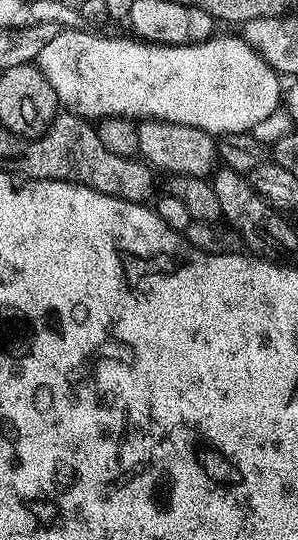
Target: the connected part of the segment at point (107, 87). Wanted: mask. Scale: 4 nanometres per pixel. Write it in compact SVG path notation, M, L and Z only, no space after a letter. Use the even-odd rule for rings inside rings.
M58 31L55 39L39 51L36 64L47 75L47 83L55 87L55 95L62 106L67 107L68 112L76 113L78 117L86 119L100 119L103 117L132 117L134 119L152 119L155 121L170 121L171 123L183 123L187 127L199 127L203 131L214 135L227 133L248 134L253 128L264 126L267 115L271 115L282 104L281 81L282 78L266 63L263 58L250 47L248 40L241 37L218 37L212 35L205 41L186 45L161 45L150 44L142 39L129 37L100 37L94 31Z

